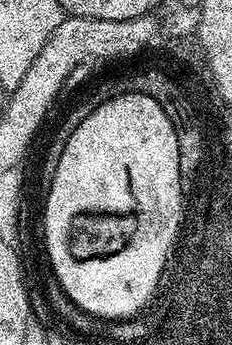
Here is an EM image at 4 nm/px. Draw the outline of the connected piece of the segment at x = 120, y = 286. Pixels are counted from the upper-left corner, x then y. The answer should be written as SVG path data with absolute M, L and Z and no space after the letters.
M125 93L113 97L86 119L87 127L79 131L78 137L73 137L73 153L69 155L69 163L65 169L65 183L57 189L57 203L49 207L48 235L50 237L51 255L57 261L57 273L63 275L66 289L70 289L82 314L90 313L93 317L113 317L112 319L135 318L141 309L153 296L158 296L157 284L161 281L161 272L165 264L170 264L171 254L179 241L179 234L183 228L183 214L186 212L185 198L181 192L180 181L180 153L179 143L176 141L176 127L164 113L163 107L153 98L141 93Z

